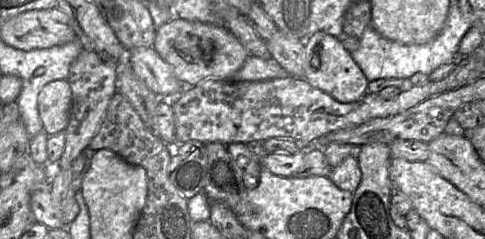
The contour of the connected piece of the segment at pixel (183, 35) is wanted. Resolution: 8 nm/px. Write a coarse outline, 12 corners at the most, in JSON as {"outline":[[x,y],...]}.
{"outline":[[173,17],[153,48],[190,87],[250,56],[224,24]]}

